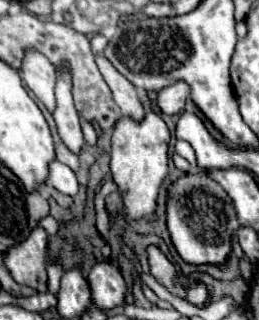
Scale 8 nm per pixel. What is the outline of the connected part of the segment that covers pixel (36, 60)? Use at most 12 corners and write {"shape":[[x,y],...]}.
{"shape":[[27,48],[19,72],[25,86],[55,108],[55,66]]}

